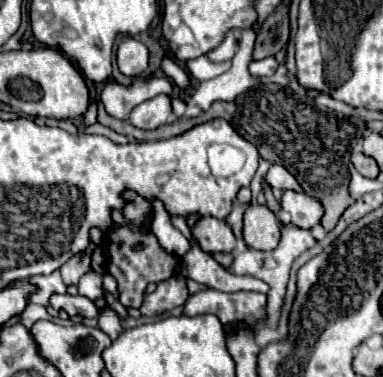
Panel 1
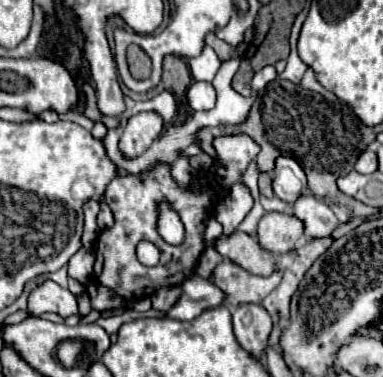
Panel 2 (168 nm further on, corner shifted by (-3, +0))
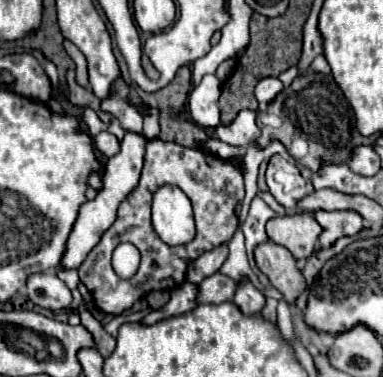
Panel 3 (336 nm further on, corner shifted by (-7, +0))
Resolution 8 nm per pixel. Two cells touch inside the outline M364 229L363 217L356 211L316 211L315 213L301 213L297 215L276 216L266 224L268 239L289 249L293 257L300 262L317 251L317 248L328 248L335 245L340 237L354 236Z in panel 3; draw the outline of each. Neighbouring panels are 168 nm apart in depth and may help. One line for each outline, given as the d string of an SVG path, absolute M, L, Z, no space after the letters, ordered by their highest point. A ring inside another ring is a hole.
M316 211L312 215L323 227L317 242L319 248L331 247L340 237L354 236L364 229L363 217L356 211Z
M312 213L276 216L266 224L268 239L289 249L300 262L317 251L318 239L323 227L317 223Z

